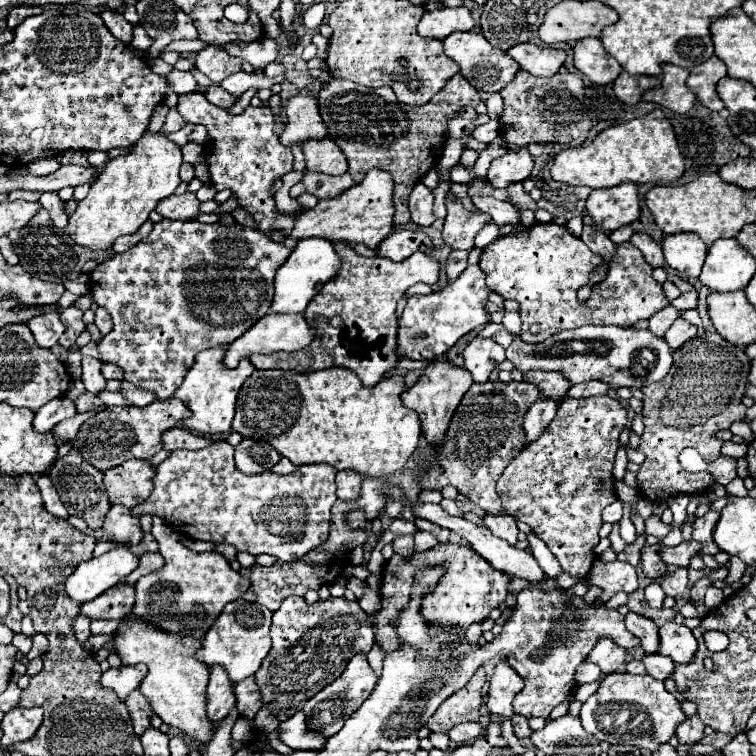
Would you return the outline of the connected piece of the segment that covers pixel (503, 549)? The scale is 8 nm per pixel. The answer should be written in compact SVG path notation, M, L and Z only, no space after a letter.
M420 502L420 504L416 504L416 506L412 508L412 512L414 512L416 516L422 516L422 518L426 518L426 520L430 520L430 522L442 526L442 528L448 528L448 530L460 534L460 536L462 536L480 556L484 556L496 570L502 570L504 574L510 574L510 576L524 578L526 582L530 582L530 584L534 584L534 586L538 586L538 584L542 584L542 582L546 580L546 572L540 568L540 564L534 560L534 556L532 556L530 552L518 550L518 548L510 546L506 540L496 538L488 528L476 526L476 524L468 522L468 520L462 518L462 516L450 516L450 514L446 514L446 512L442 510L440 504L424 504L424 502Z

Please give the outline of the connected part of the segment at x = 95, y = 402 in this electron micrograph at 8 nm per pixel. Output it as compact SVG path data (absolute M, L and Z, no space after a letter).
M90 392L80 394L78 400L76 400L78 412L88 412L88 410L94 410L94 408L98 408L98 406L102 406L100 398L98 398L98 396L90 396Z

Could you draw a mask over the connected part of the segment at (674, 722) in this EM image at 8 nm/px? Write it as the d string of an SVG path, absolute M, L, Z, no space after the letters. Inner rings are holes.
M618 670L606 676L600 682L596 694L592 694L584 702L580 720L582 720L582 728L602 742L646 748L654 752L660 744L668 742L676 734L676 728L686 720L686 716L680 708L680 702L664 688L664 682L658 682L652 676L634 676L634 674ZM614 704L620 704L624 708L636 708L636 710L626 710L630 712L630 716L624 712L620 722L606 722Z

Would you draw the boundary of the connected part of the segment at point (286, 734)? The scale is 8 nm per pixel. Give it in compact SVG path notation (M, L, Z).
M298 710L290 720L280 722L280 740L290 746L292 750L324 750L326 736L312 732L306 724L306 716L302 710Z

